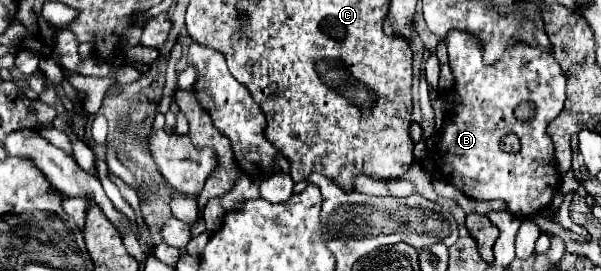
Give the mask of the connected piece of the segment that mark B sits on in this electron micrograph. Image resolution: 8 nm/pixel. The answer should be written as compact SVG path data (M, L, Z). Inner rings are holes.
M450 30L446 42L448 42L448 66L454 76L452 94L456 96L456 106L452 108L452 112L446 114L444 126L434 144L434 156L430 156L434 170L438 170L444 178L448 178L448 182L456 190L460 190L466 198L486 202L504 200L506 212L510 212L516 218L532 218L544 212L560 190L560 172L556 166L556 154L546 130L550 120L554 120L562 112L566 100L564 94L566 78L562 74L560 64L548 52L536 46L528 46L524 42L516 42L504 50L502 58L494 66L484 66L482 60L484 42L478 40L474 34L462 30ZM522 102L534 102L534 116L530 116L528 120L520 120L514 114L514 110ZM506 134L518 136L520 150L516 154L504 152L500 148L502 136Z

